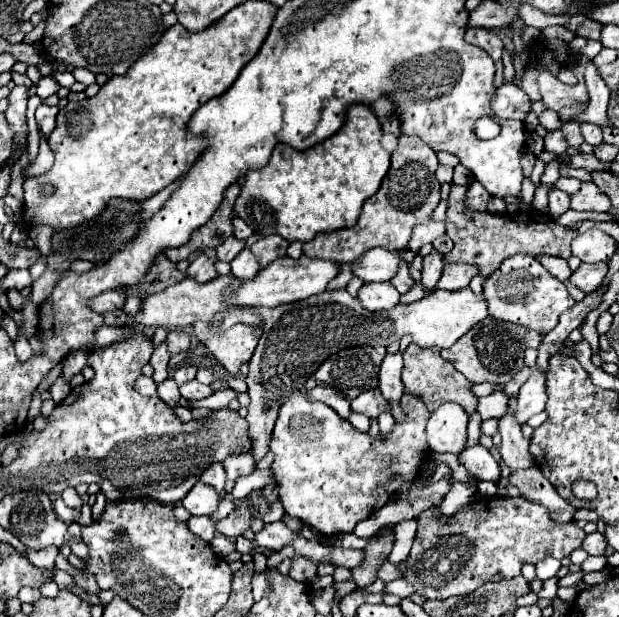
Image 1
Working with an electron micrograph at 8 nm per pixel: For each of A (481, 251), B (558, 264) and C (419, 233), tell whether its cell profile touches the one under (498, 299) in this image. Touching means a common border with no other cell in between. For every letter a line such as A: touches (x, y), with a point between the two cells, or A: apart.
A: touches (509, 257)
B: touches (549, 271)
C: apart

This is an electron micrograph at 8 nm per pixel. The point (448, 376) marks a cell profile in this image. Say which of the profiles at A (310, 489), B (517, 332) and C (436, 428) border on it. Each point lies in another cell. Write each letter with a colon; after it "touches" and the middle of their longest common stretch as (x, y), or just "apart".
A: touches (420, 399)
B: touches (455, 367)
C: touches (453, 402)

